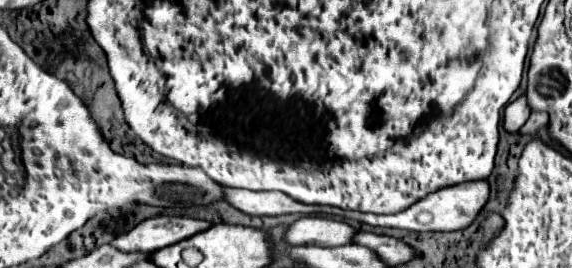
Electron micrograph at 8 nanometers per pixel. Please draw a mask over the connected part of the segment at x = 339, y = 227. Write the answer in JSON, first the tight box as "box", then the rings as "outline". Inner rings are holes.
{"box":[285,217,355,245],"outline":[[[301,217],[285,233],[289,245],[347,245],[351,243],[355,229],[345,221],[325,219],[325,217]]]}

